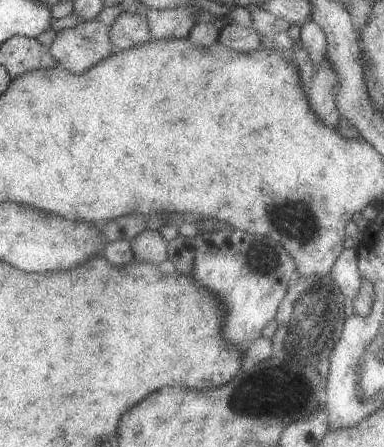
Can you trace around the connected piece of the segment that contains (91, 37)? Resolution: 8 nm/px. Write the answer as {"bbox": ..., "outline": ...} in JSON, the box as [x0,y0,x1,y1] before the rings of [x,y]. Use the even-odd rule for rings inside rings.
{"bbox":[50,20,119,75],"outline":[[[98,20],[78,21],[74,27],[60,30],[56,33],[50,49],[52,55],[59,61],[60,67],[64,67],[76,75],[87,71],[94,64],[98,64],[100,60],[106,59],[108,56],[111,57],[114,52],[119,50],[111,42],[109,27]]]}

